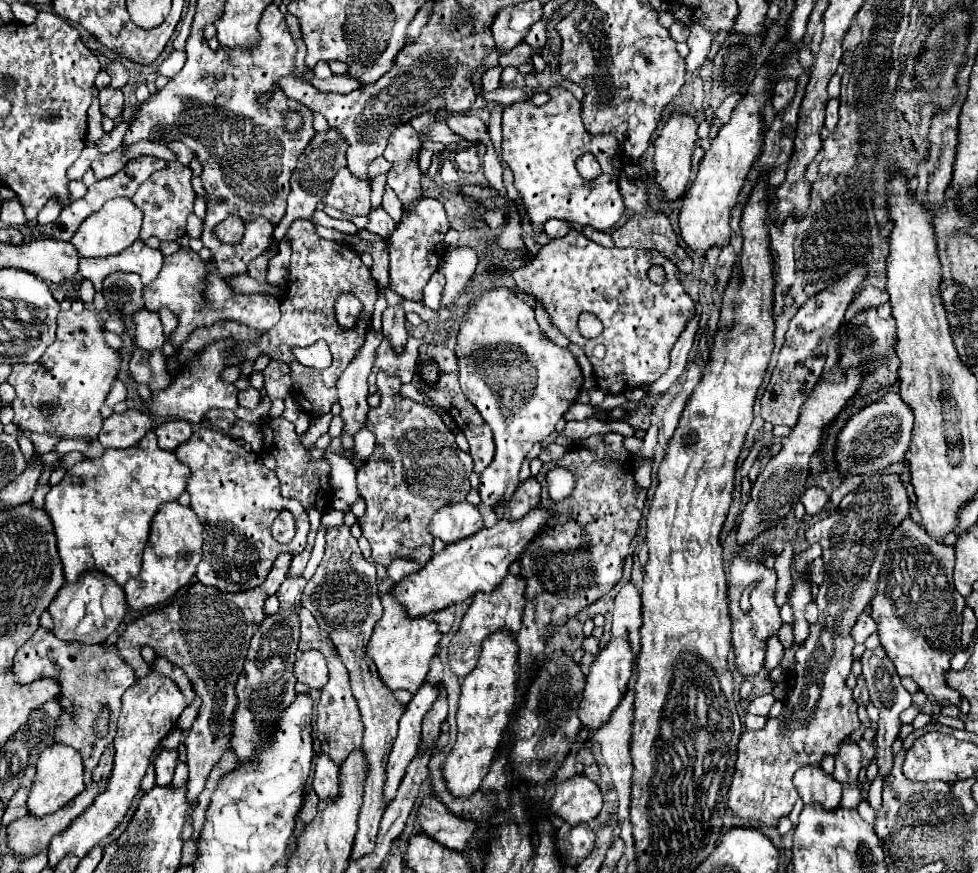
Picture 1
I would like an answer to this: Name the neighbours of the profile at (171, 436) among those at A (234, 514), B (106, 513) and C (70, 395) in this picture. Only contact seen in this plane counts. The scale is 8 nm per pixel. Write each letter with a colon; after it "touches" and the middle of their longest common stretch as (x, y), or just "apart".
A: touches (186, 440)
B: touches (159, 445)
C: apart

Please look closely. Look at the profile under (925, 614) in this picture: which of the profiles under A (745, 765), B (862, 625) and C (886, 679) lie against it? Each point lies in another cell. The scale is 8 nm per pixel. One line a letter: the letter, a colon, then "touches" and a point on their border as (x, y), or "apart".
A: touches (884, 556)
B: touches (875, 621)
C: touches (891, 661)

